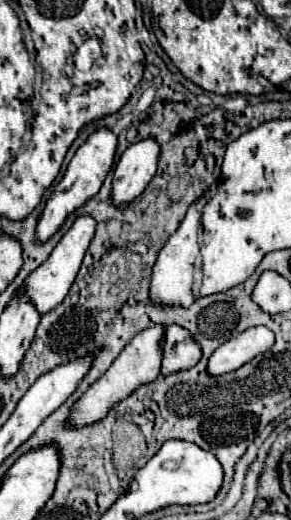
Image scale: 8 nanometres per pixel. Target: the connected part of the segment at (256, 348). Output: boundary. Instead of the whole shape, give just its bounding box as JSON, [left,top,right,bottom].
[209,326,275,374]

